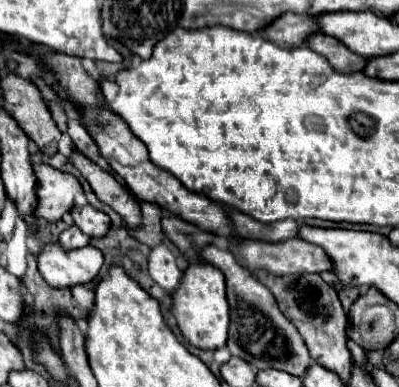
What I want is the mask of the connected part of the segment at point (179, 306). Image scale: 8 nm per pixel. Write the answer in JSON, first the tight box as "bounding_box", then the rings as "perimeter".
{"bounding_box":[171,261,229,349],"perimeter":[[[203,261],[203,265],[189,265],[183,273],[179,289],[173,293],[173,307],[171,307],[177,325],[183,337],[199,349],[221,349],[227,345],[229,337],[229,303],[225,295],[225,277]]]}

